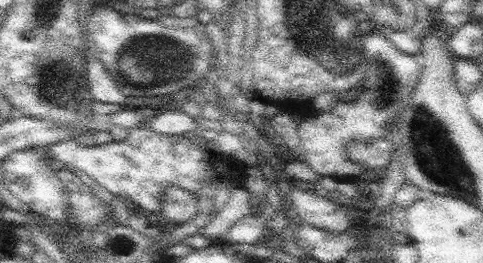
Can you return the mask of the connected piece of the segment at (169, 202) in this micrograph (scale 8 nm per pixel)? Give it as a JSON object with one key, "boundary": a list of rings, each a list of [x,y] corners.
{"boundary":[[[168,187],[161,199],[162,214],[173,221],[174,227],[188,223],[200,214],[196,193],[181,187]]]}

